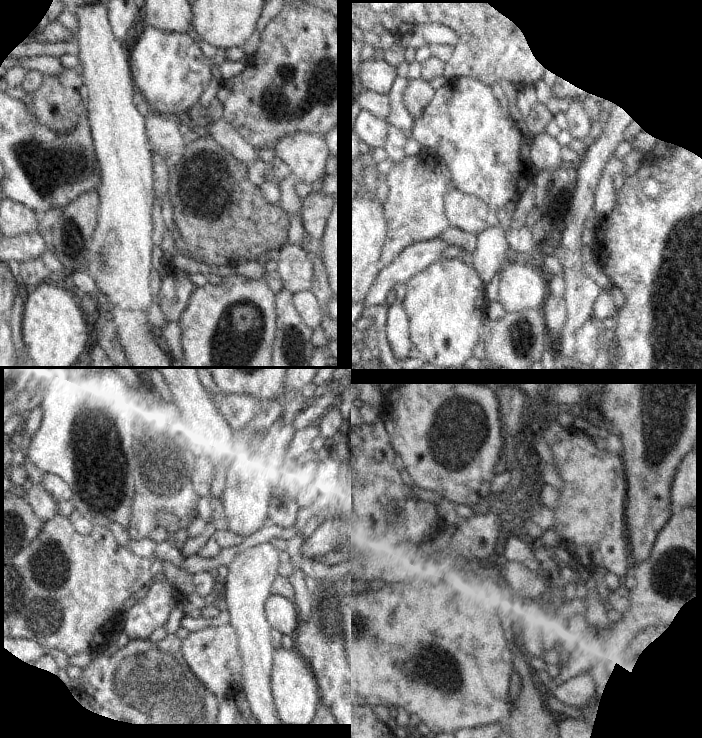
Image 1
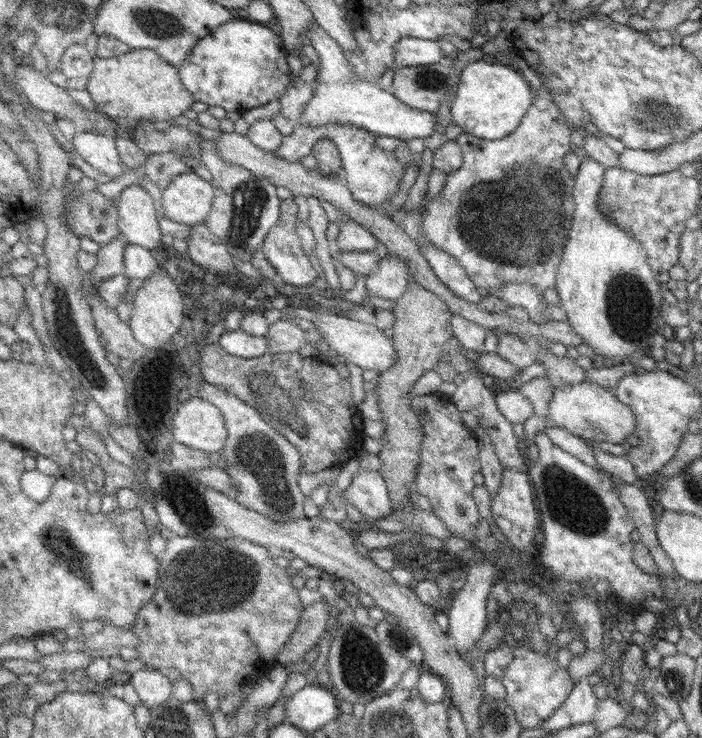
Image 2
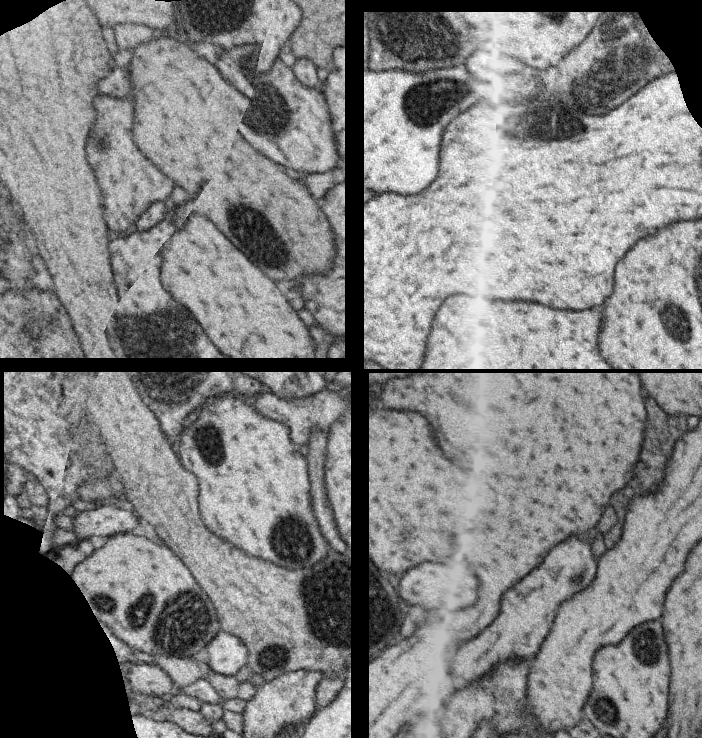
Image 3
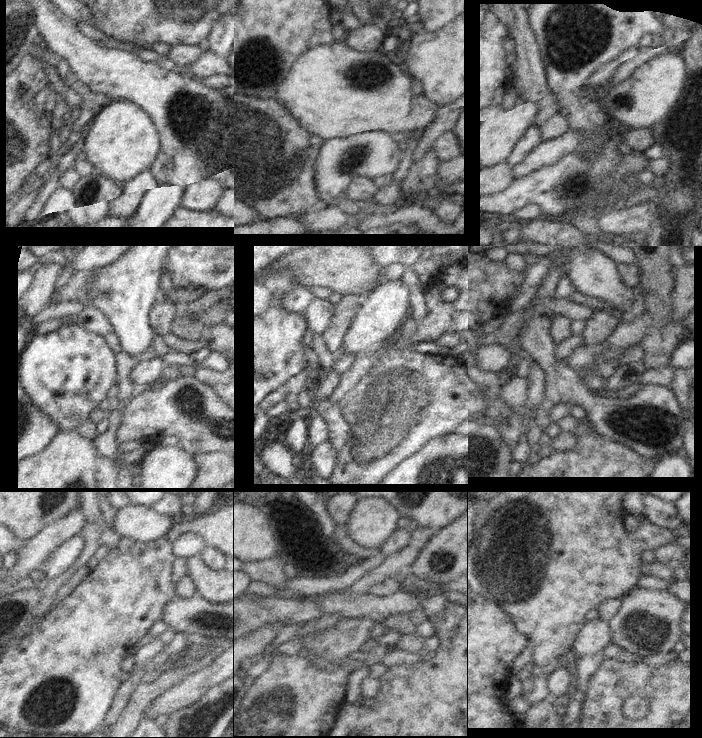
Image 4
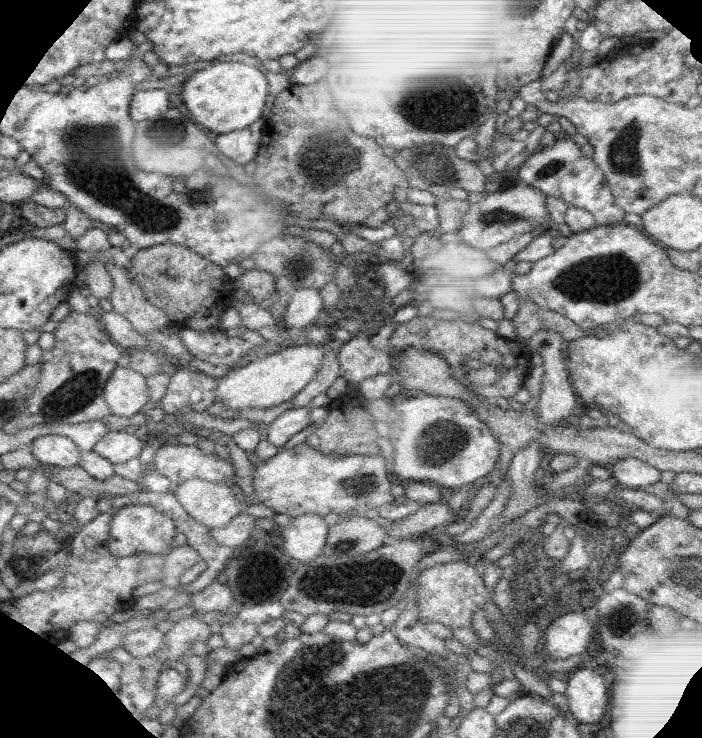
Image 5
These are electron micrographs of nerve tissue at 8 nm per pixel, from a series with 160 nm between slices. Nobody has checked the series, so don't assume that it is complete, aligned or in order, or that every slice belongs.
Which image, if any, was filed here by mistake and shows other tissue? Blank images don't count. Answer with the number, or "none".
3

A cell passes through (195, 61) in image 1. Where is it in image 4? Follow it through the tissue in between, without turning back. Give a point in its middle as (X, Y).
(70, 371)

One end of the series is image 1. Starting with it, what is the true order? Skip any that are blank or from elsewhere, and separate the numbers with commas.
1, 5, 2, 4

